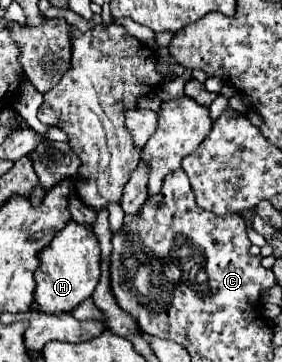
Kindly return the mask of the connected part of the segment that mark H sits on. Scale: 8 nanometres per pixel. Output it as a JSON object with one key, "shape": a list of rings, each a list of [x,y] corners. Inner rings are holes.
{"shape":[[[68,221],[68,225],[56,233],[52,243],[40,253],[40,267],[36,269],[34,301],[42,313],[68,313],[86,301],[100,279],[100,247],[86,225]]]}

